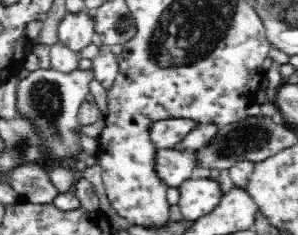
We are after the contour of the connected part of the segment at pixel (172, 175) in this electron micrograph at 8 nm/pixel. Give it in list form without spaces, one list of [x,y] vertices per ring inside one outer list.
[[[167,147],[157,148],[154,153],[154,172],[167,188],[177,188],[186,179],[195,176],[194,152]]]

